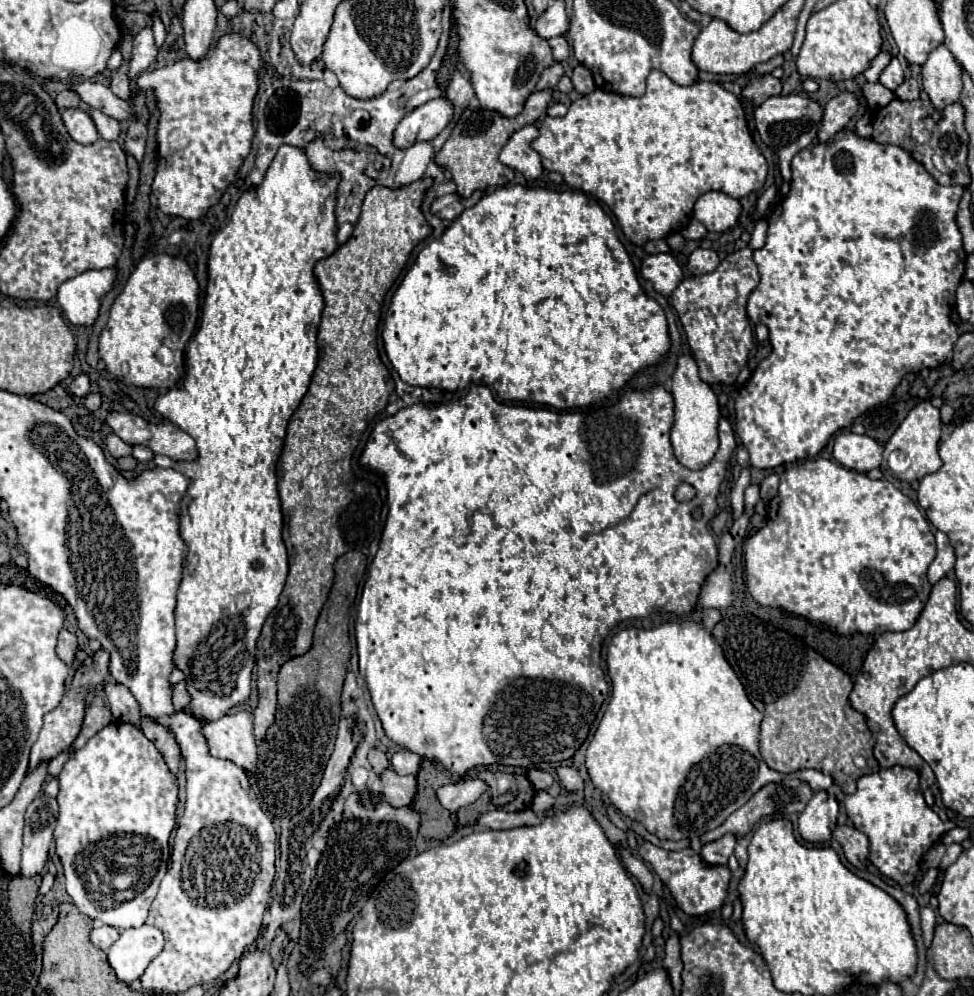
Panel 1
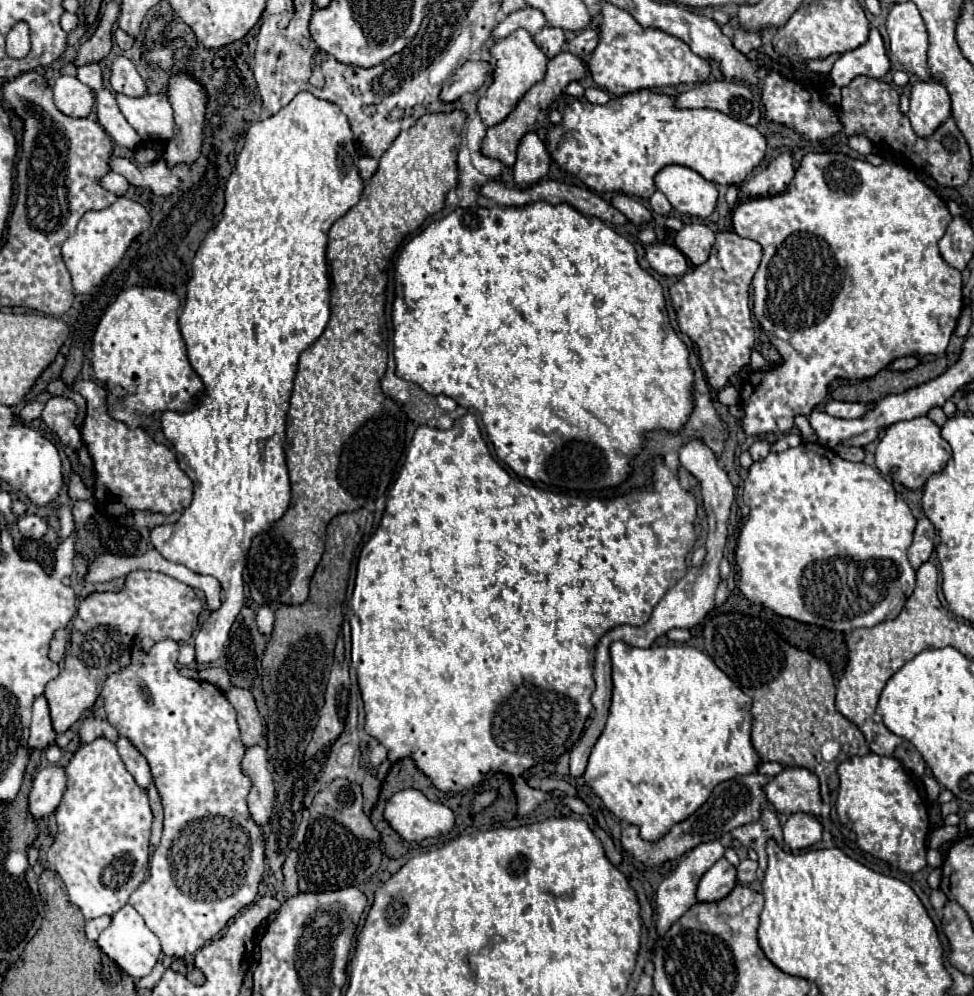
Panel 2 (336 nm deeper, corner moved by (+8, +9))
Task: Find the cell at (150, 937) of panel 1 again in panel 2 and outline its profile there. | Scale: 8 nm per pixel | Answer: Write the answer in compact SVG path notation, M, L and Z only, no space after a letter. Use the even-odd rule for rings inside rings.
M124 905L118 913L112 915L110 927L102 931L102 935L100 935L100 939L98 939L96 943L98 943L100 949L102 949L112 961L116 961L132 979L140 979L140 977L150 975L150 971L154 969L158 957L162 955L158 937L146 927L142 915L140 915L132 905Z

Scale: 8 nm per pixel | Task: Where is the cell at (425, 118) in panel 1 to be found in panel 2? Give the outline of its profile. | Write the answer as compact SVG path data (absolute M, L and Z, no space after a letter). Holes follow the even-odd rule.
M466 61L444 85L440 99L450 103L466 93L474 93L486 83L488 77L490 77L490 69L486 61Z

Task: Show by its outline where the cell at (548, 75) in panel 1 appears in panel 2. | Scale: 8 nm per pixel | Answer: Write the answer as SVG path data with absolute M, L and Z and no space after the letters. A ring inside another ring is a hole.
M586 27L584 31L580 31L568 45L566 45L566 49L570 51L570 53L574 53L574 55L578 55L578 57L588 57L594 49L596 49L596 45L598 45L598 39L600 39L600 35L598 35L598 29L596 27Z

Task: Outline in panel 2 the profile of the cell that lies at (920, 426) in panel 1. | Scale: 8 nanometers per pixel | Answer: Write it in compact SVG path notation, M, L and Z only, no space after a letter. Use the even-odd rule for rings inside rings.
M918 417L918 419L910 419L910 421L898 421L886 429L886 435L882 437L882 441L878 443L878 449L876 449L876 467L880 469L882 475L888 475L892 481L902 483L908 489L922 489L930 475L934 475L946 467L950 457L952 457L952 449L942 439L940 427L936 423L932 423L928 417Z

